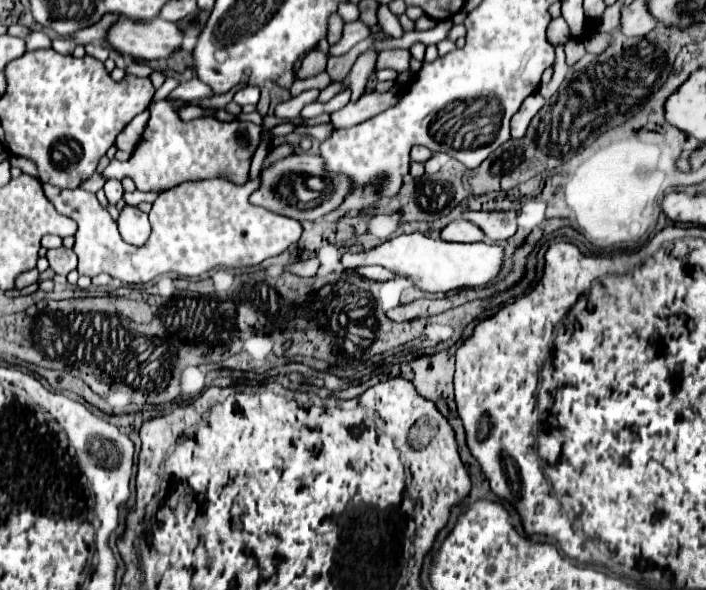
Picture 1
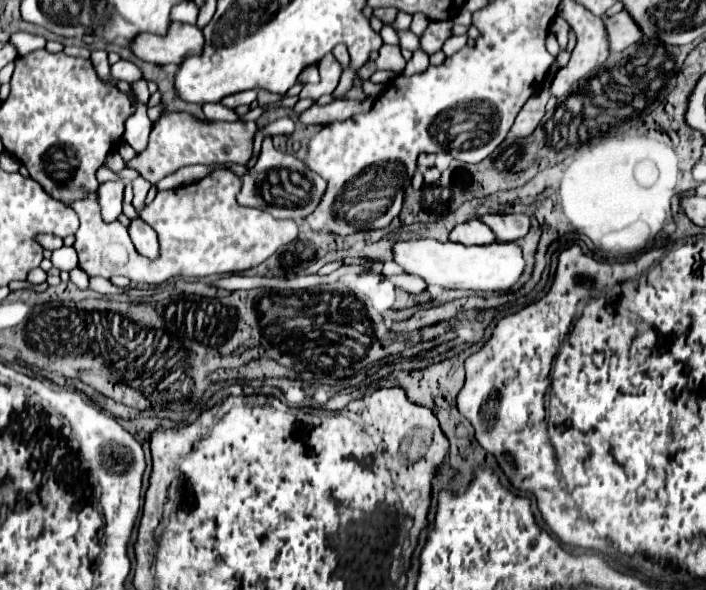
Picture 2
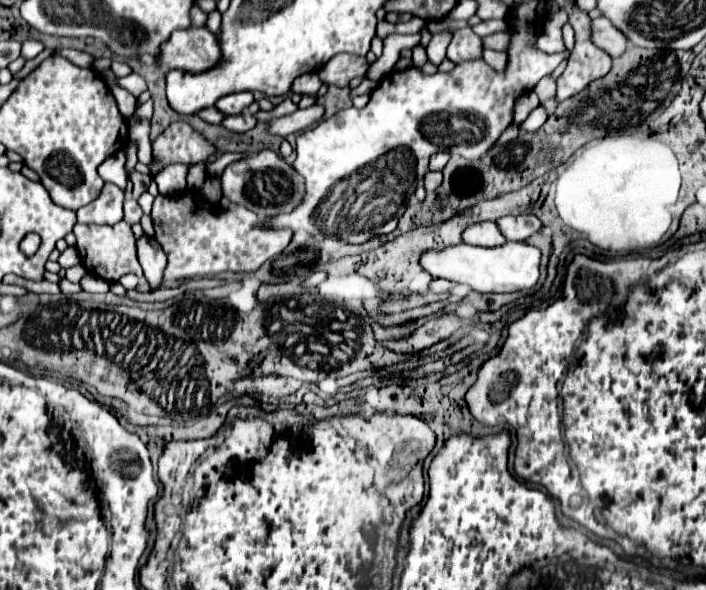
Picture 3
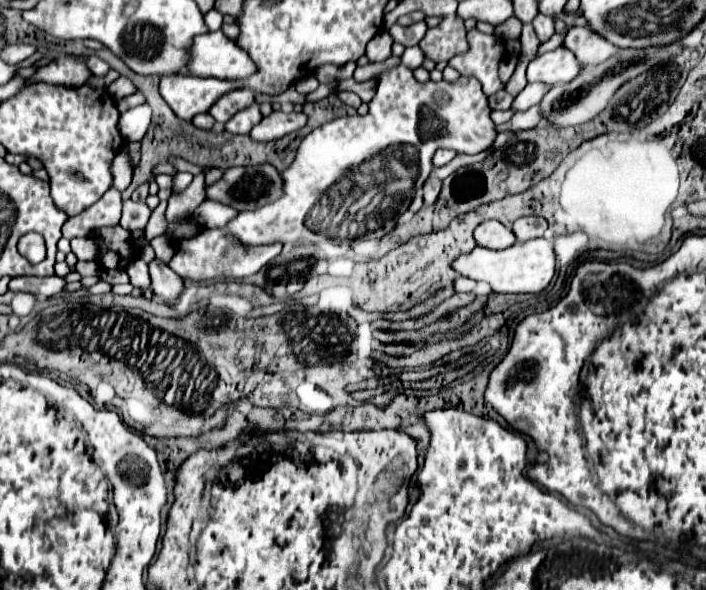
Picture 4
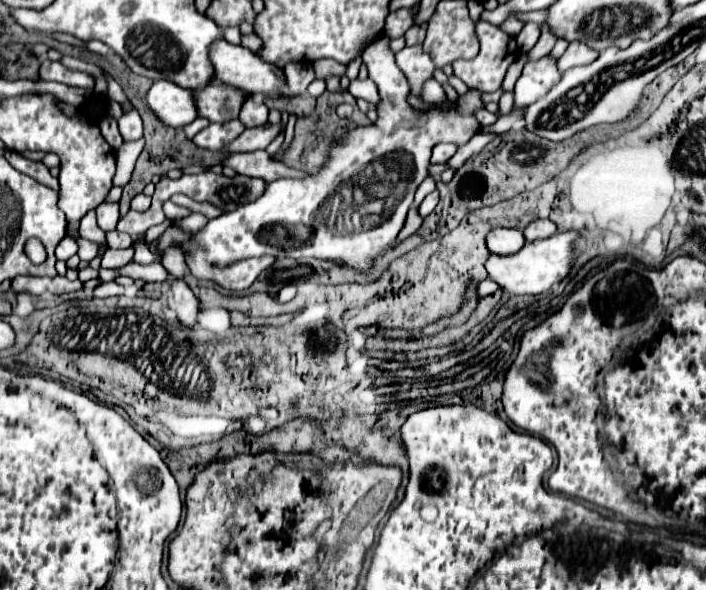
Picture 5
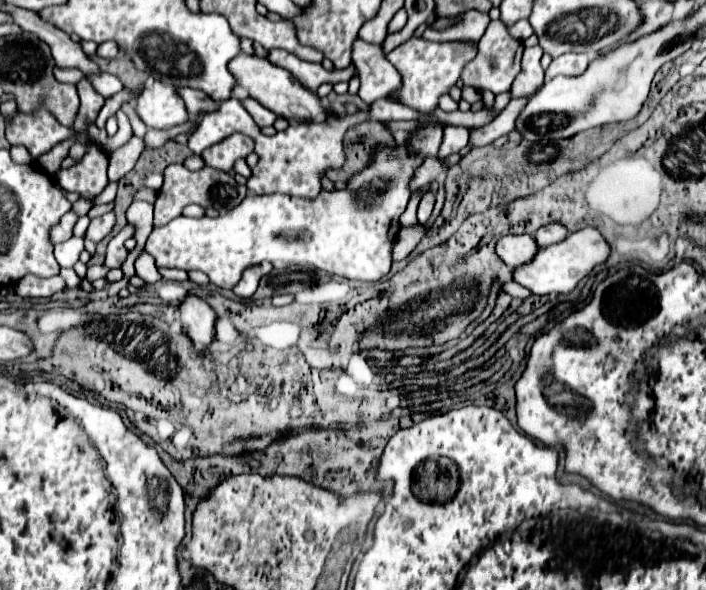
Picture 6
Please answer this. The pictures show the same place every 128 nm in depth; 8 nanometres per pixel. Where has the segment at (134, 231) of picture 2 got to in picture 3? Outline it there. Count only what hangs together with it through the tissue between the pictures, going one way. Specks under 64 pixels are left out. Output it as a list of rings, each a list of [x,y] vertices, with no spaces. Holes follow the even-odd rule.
[[[142,236],[136,240],[136,250],[138,250],[138,260],[144,268],[144,276],[150,282],[152,290],[158,290],[162,286],[162,272],[166,268],[166,254],[162,250],[162,246],[150,238],[150,236]]]

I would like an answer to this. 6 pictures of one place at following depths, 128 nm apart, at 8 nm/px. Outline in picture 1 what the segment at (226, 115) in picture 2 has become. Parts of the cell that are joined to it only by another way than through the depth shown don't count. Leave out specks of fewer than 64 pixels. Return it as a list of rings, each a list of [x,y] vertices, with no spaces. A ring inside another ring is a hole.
[[[186,106],[186,108],[178,110],[178,116],[180,116],[182,120],[192,120],[192,118],[210,116],[210,114],[212,114],[212,110],[204,110],[204,108],[200,108],[200,106]]]

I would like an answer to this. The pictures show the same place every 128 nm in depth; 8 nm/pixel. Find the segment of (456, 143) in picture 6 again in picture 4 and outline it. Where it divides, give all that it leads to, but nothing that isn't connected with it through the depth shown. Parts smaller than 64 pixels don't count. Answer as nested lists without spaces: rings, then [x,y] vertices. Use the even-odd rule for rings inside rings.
[[[439,148],[432,159],[433,167],[440,168],[450,162],[456,155],[456,152],[450,149]]]

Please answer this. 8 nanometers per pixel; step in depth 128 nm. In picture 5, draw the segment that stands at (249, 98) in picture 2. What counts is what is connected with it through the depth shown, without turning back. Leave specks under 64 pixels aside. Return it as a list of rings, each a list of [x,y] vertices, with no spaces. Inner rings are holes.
[[[228,84],[206,86],[196,90],[198,114],[210,122],[228,122],[238,118],[238,112],[246,100],[246,94]]]

